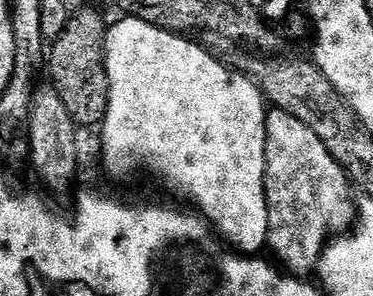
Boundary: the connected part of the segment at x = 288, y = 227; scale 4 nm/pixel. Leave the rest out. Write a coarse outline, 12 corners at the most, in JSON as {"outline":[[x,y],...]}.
{"outline":[[267,111],[266,249],[292,276],[357,221],[313,129]]}

